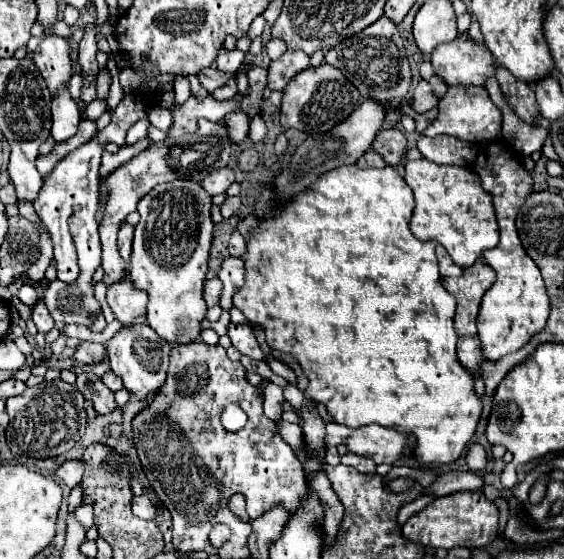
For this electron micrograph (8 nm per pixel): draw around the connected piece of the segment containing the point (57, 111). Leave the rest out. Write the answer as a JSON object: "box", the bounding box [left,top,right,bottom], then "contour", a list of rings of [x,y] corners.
{"box":[52,87,80,143],"contour":[[[64,87],[54,95],[52,101],[52,139],[54,143],[62,143],[70,137],[76,135],[78,129],[78,121],[80,121],[80,111],[76,101],[70,97],[70,91]]]}

